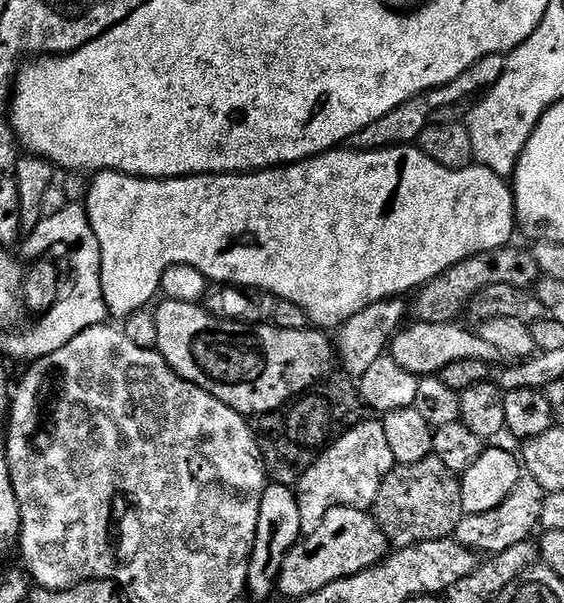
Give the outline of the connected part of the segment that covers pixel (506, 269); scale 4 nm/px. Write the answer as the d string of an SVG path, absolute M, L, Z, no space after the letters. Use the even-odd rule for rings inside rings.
M510 244L492 249L491 252L476 253L460 261L449 270L444 270L416 293L415 304L411 306L414 317L425 323L447 323L456 321L461 310L468 307L472 298L487 287L511 284L512 287L530 289L541 278L541 273L532 251L515 248Z

